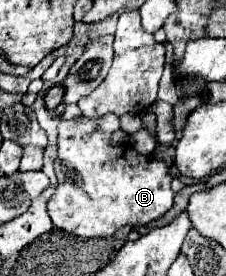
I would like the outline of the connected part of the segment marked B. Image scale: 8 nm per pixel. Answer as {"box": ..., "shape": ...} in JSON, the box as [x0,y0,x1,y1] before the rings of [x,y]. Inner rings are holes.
{"box":[48,117,174,239],"shape":[[[80,117],[80,119],[76,119],[76,121],[62,121],[62,123],[60,123],[60,127],[58,127],[58,157],[56,157],[56,161],[54,161],[54,169],[56,169],[56,177],[58,177],[58,187],[56,187],[54,195],[52,195],[50,201],[48,201],[48,215],[50,215],[52,225],[54,225],[56,229],[62,229],[62,231],[72,233],[72,235],[76,235],[76,237],[84,237],[84,239],[90,239],[90,237],[110,237],[110,235],[114,235],[114,233],[116,233],[120,227],[124,227],[124,225],[132,225],[132,227],[148,225],[148,223],[160,219],[160,217],[172,207],[174,191],[170,189],[172,177],[168,175],[166,165],[164,165],[162,161],[154,159],[154,157],[140,155],[140,153],[138,153],[132,145],[128,145],[128,143],[114,147],[114,145],[110,143],[110,135],[96,131],[96,121],[94,121],[94,119]]]}

